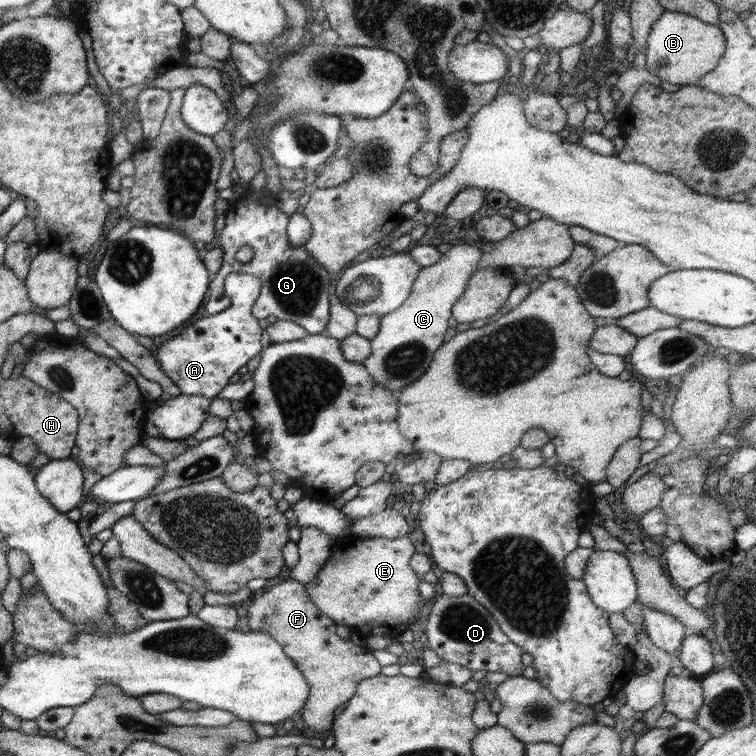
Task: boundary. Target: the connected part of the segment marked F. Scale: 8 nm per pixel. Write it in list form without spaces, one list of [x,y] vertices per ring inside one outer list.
[[[287,579],[275,586],[264,589],[263,593],[251,601],[246,609],[248,618],[247,625],[249,631],[263,631],[275,639],[279,644],[283,654],[287,655],[295,663],[297,669],[307,682],[307,700],[301,708],[300,718],[303,721],[303,727],[307,727],[315,732],[330,732],[332,730],[332,721],[334,720],[333,711],[337,706],[345,704],[355,692],[357,683],[364,678],[371,678],[379,674],[380,664],[375,660],[371,651],[366,647],[359,647],[351,641],[345,641],[335,635],[335,624],[327,618],[309,599],[305,587],[295,580]]]

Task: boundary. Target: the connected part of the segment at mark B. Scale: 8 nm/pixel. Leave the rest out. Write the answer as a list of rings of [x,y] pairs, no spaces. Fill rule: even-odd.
[[[664,10],[647,34],[644,69],[658,81],[685,87],[697,84],[703,75],[713,70],[724,50],[725,38],[718,27],[704,24],[687,14]]]

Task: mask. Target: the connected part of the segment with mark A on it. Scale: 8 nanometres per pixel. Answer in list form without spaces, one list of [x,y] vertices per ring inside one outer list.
[[[229,273],[224,282],[224,290],[230,300],[229,307],[217,314],[195,320],[181,334],[173,336],[171,340],[165,340],[161,346],[153,349],[158,368],[185,396],[213,398],[225,388],[227,380],[237,373],[243,364],[261,352],[259,336],[262,329],[250,310],[259,296],[261,282],[247,273]]]

